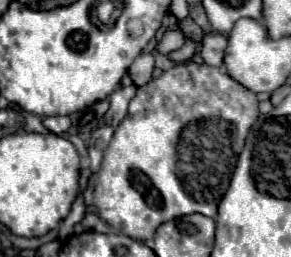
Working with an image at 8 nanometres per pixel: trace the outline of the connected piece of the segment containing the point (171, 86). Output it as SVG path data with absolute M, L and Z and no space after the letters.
M192 61L176 63L158 79L152 79L136 91L130 101L128 115L116 127L98 171L96 191L100 193L94 193L98 217L116 231L138 241L150 241L156 229L174 217L190 213L216 217L218 203L228 191L238 155L242 153L246 135L258 115L256 93L238 85L238 81L234 81L226 71Z

